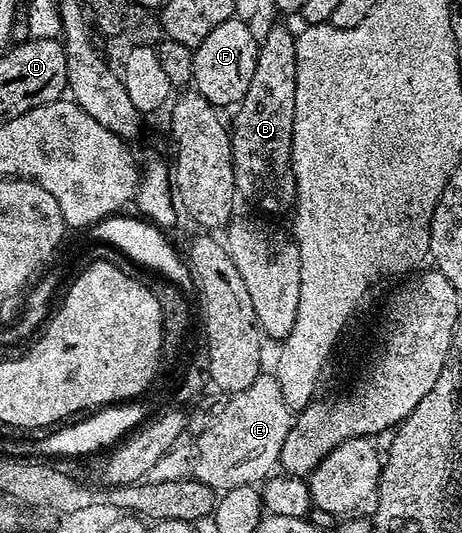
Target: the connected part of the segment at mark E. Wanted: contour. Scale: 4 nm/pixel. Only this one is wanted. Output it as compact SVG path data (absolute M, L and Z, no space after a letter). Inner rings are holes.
M261 372L250 388L231 395L220 415L205 428L196 442L196 455L191 455L191 477L216 492L239 486L263 483L277 469L282 444L294 421L293 411L282 400L278 380Z

